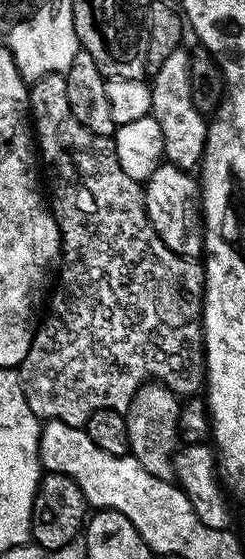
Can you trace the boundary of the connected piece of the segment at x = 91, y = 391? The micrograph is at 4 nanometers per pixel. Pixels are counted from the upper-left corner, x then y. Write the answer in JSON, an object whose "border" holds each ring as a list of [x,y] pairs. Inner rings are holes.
{"border":[[[46,74],[44,78],[39,78],[35,82],[30,83],[29,86],[29,113],[33,123],[33,137],[37,143],[37,154],[41,159],[42,169],[45,171],[45,186],[49,191],[49,205],[52,214],[55,216],[55,223],[59,226],[59,235],[61,236],[61,244],[63,249],[61,251],[61,265],[59,270],[59,291],[55,295],[52,293],[49,298],[49,306],[51,302],[51,315],[47,319],[44,317],[38,323],[35,331],[35,338],[31,341],[29,352],[25,356],[25,360],[18,366],[20,382],[24,388],[24,394],[28,398],[28,404],[32,408],[36,417],[40,420],[50,420],[53,422],[64,422],[70,426],[77,426],[80,428],[86,427],[89,416],[93,416],[93,412],[98,410],[118,410],[126,412],[129,404],[133,400],[133,396],[142,388],[145,382],[152,380],[161,382],[163,385],[169,387],[173,393],[180,396],[195,396],[204,389],[205,379],[207,376],[207,354],[203,350],[203,267],[198,261],[182,258],[179,254],[174,254],[172,250],[161,240],[161,236],[157,236],[157,232],[153,232],[153,224],[149,224],[149,216],[145,212],[145,204],[143,203],[143,186],[135,182],[129,176],[125,176],[125,172],[121,169],[121,164],[117,161],[117,152],[115,151],[115,143],[111,138],[105,136],[97,136],[93,132],[89,132],[89,128],[85,128],[77,120],[77,116],[73,116],[73,112],[69,108],[69,95],[65,93],[65,77],[63,74]]]}

